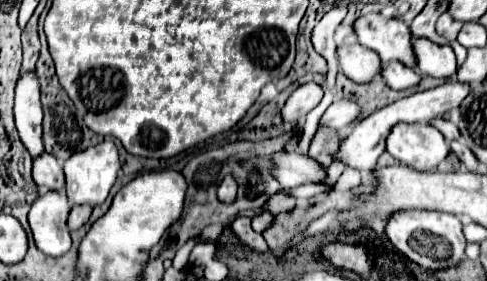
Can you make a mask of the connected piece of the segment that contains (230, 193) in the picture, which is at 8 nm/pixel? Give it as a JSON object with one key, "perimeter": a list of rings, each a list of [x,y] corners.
{"perimeter":[[[225,177],[217,189],[217,197],[221,203],[233,203],[237,199],[237,183],[233,177]]]}

